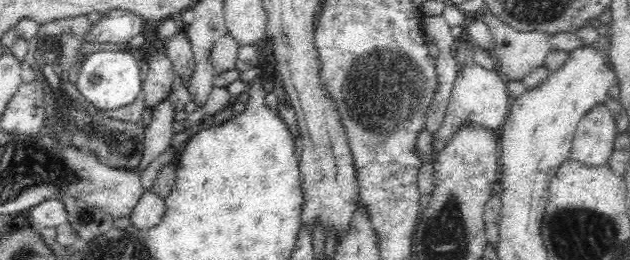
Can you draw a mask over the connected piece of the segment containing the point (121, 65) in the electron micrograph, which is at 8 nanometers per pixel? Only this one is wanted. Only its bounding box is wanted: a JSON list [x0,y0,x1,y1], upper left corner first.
[75,49,142,110]

